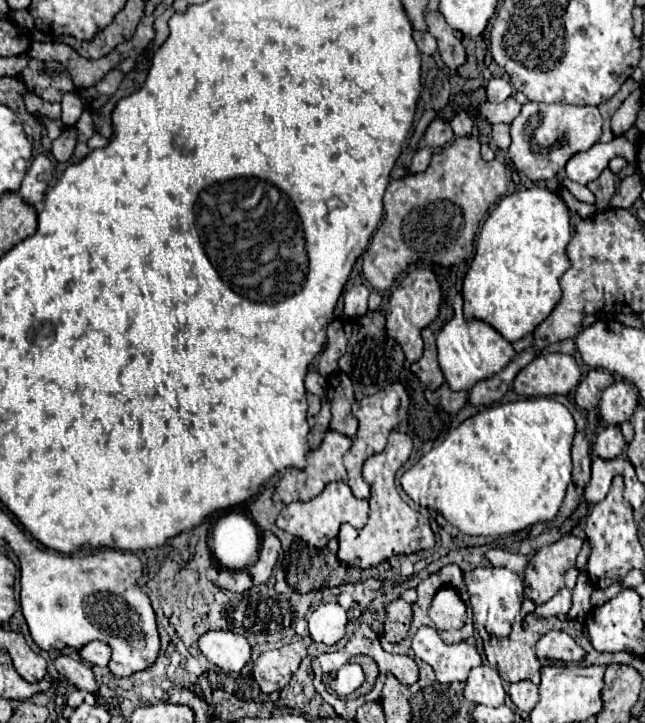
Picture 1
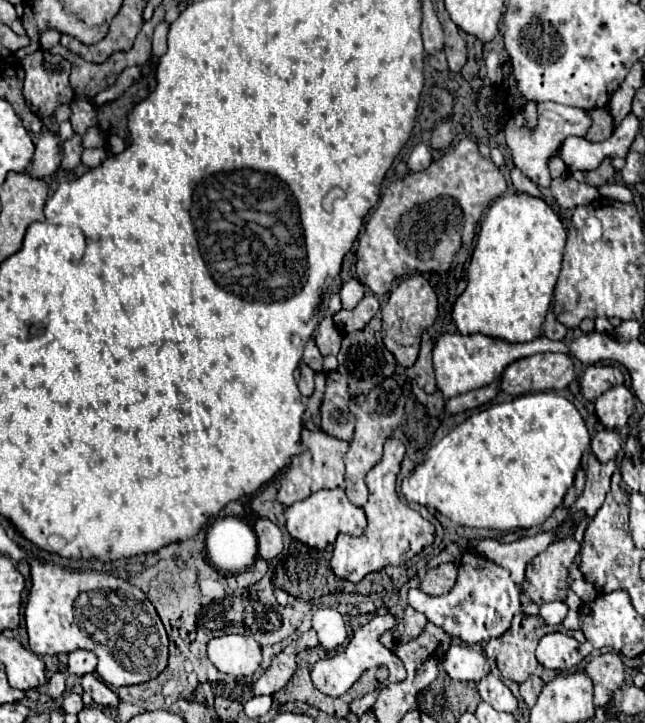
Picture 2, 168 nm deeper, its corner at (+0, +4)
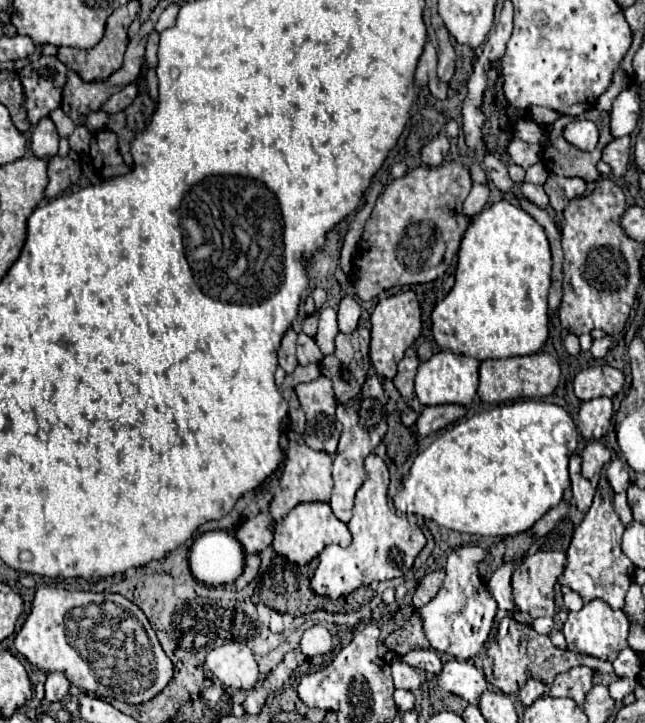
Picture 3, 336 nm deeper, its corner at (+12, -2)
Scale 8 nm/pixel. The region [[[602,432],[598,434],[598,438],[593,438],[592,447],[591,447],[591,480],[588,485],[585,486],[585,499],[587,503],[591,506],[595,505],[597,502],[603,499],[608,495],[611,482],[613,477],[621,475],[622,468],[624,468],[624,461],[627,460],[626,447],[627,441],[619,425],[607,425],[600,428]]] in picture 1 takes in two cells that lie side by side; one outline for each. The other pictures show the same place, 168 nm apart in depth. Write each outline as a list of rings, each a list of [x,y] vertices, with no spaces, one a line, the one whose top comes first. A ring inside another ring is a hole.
[[[607,425],[600,428],[602,432],[598,434],[598,438],[593,438],[591,453],[603,460],[612,460],[624,456],[626,454],[627,441],[619,425]]]
[[[626,455],[612,458],[612,460],[603,460],[598,456],[591,457],[591,480],[585,486],[585,499],[591,506],[608,495],[613,477],[621,475],[624,468]]]

